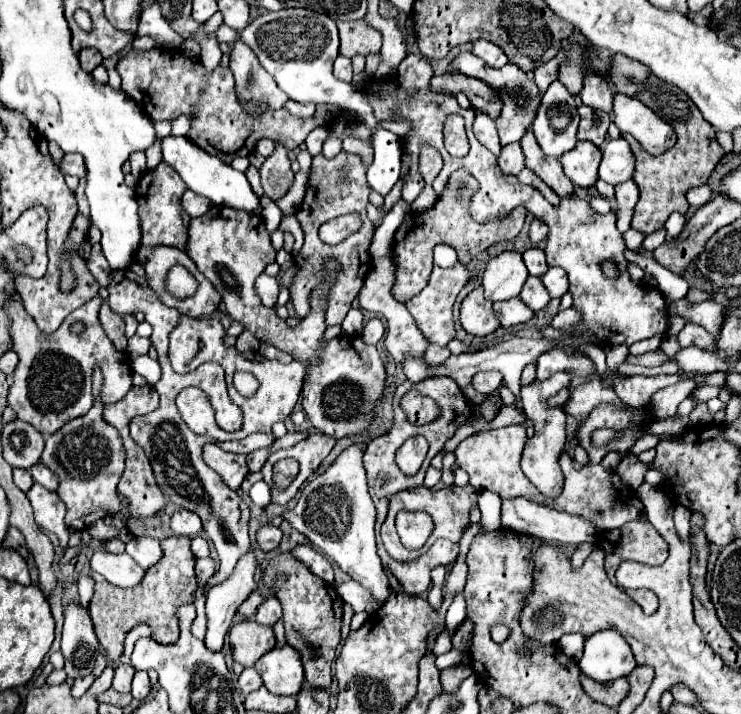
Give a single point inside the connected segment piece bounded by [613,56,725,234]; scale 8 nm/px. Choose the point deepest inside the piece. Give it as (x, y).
(663, 180)

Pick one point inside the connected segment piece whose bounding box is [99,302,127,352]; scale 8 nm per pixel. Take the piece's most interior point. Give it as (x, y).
(112, 323)

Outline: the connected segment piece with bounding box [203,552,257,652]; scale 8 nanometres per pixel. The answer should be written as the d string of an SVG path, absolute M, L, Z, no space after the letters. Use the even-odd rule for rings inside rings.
M249 552L239 560L233 576L227 578L223 584L211 588L211 592L207 594L207 632L203 638L205 648L213 652L223 648L225 634L231 628L237 608L255 590L255 568L255 556L253 552Z

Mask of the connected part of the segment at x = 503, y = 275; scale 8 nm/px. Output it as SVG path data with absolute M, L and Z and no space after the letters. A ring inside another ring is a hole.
M501 252L499 256L487 262L487 268L483 274L485 296L491 302L515 298L519 296L527 276L529 272L519 252Z

